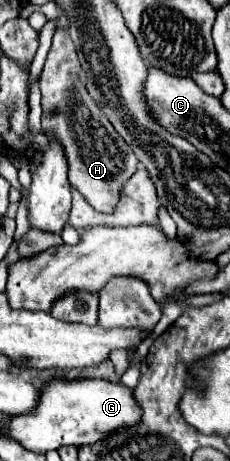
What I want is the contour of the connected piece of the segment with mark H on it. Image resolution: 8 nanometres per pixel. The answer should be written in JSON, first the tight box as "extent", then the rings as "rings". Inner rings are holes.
{"extent":[40,27,136,213],"rings":[[[58,27],[52,39],[52,47],[50,53],[46,57],[46,65],[40,77],[40,91],[42,91],[42,127],[44,131],[54,131],[56,137],[60,139],[60,143],[66,149],[66,157],[68,157],[68,179],[72,183],[72,187],[76,187],[84,199],[98,211],[102,213],[112,213],[112,209],[116,209],[116,201],[120,199],[120,189],[124,187],[124,181],[128,181],[128,177],[132,177],[132,173],[136,173],[136,155],[132,153],[132,147],[116,133],[116,129],[110,125],[110,121],[104,117],[104,113],[100,111],[100,107],[96,107],[94,99],[88,97],[88,91],[84,87],[84,83],[80,81],[80,63],[76,57],[76,47],[72,43],[72,39],[68,37],[66,29]],[[54,107],[60,109],[60,113],[52,115]]]}

